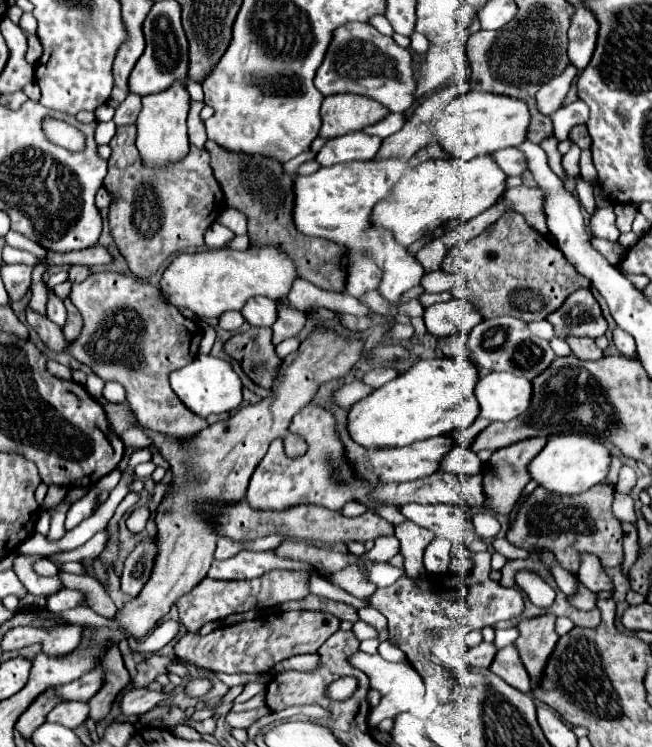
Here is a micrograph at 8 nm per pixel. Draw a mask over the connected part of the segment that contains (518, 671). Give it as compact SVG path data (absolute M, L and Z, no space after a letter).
M513 646L501 648L495 654L489 670L495 672L497 676L501 676L513 688L517 688L521 692L531 692L531 676L525 670L525 666L523 666L523 662L521 662L521 658Z

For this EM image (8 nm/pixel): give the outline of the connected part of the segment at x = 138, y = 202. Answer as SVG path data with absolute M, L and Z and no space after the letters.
M135 126L117 128L109 146L113 154L109 158L109 172L103 180L103 186L113 194L109 226L131 272L139 278L149 278L167 256L185 248L203 248L203 234L225 210L225 198L209 166L209 152L191 146L187 158L175 166L167 170L149 170L141 164L135 146Z

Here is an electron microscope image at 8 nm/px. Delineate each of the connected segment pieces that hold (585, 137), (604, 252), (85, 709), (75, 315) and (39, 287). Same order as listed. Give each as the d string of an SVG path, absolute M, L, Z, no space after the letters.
M586 125L574 126L569 132L569 138L575 142L581 150L590 148L591 138Z
M591 238L589 242L591 242L591 246L593 246L603 258L607 258L613 266L623 258L625 248L623 248L619 242L607 242L607 240L599 240L599 238Z
M61 702L47 714L47 722L57 722L61 726L75 728L87 716L89 716L89 706L85 702Z
M69 298L65 300L65 308L67 308L67 324L63 326L63 334L69 342L73 342L77 338L77 334L81 334L81 314Z
M35 266L33 268L33 296L29 302L29 308L33 308L37 314L45 314L45 306L47 306L47 298L49 298L49 290L45 288L45 284L41 282L41 276L47 268L45 266Z

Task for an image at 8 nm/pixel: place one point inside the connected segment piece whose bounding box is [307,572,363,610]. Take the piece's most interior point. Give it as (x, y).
(318, 585)

